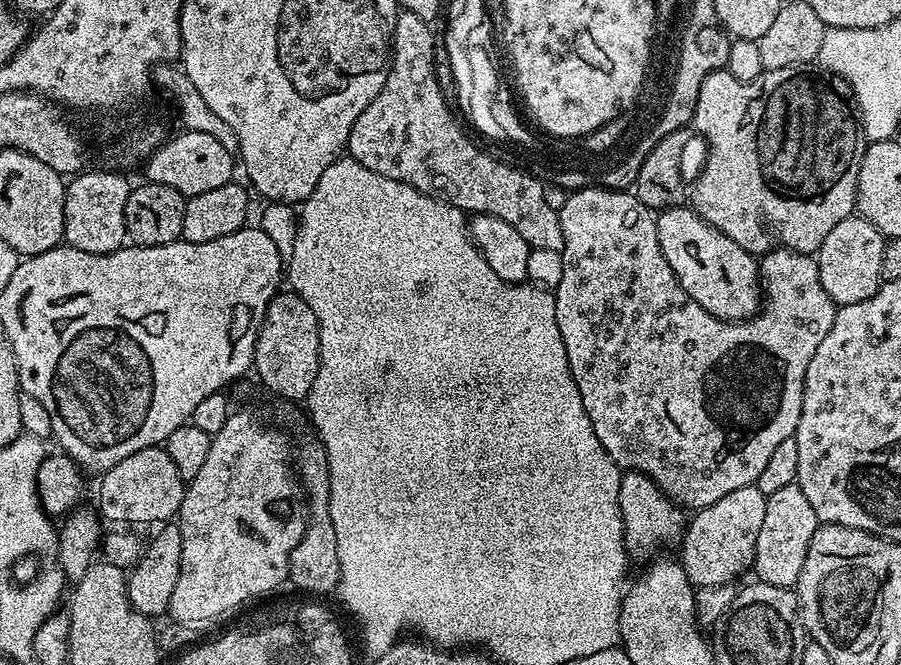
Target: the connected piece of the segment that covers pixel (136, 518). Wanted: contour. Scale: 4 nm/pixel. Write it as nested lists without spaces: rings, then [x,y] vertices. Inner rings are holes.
[[[153,446],[122,458],[108,472],[99,477],[100,504],[98,511],[105,521],[117,520],[120,524],[152,524],[160,526],[171,521],[179,513],[186,481],[178,474],[174,458],[167,447]]]

